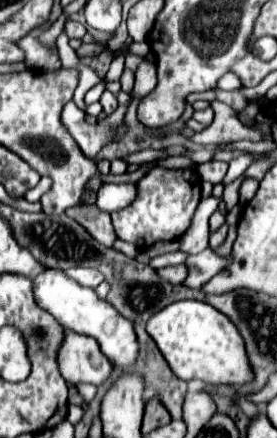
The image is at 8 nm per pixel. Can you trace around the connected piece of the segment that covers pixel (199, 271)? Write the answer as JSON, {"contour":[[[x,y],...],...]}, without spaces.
{"contour":[[[210,247],[198,255],[190,255],[184,263],[188,267],[188,277],[184,279],[184,285],[200,289],[208,279],[212,279],[218,271],[222,271],[222,267],[230,263],[230,259],[232,257],[218,257]]]}

